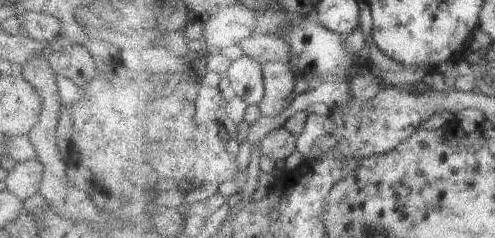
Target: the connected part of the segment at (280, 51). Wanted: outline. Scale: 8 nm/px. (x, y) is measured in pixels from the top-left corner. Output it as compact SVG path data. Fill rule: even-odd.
M259 33L253 42L247 42L243 46L245 55L266 64L268 61L291 61L291 49L287 41L278 35Z

